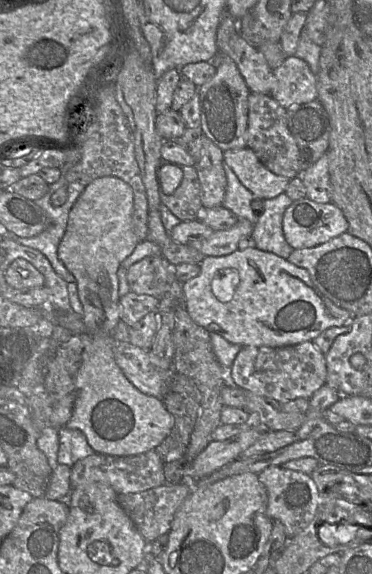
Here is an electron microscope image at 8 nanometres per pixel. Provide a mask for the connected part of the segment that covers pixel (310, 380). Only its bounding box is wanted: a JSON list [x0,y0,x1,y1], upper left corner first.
[227,341,326,403]

